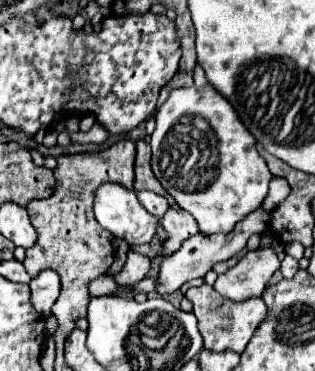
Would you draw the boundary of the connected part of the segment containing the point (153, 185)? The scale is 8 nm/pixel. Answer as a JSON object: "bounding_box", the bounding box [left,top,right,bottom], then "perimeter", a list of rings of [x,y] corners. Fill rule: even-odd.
{"bounding_box":[135,141,179,209],"perimeter":[[[137,141],[137,159],[135,159],[135,191],[153,191],[153,193],[159,193],[163,195],[167,201],[169,201],[169,207],[173,209],[179,209],[179,205],[169,199],[161,187],[161,183],[157,181],[155,173],[151,171],[151,153],[149,153],[149,143],[145,141]]]}

